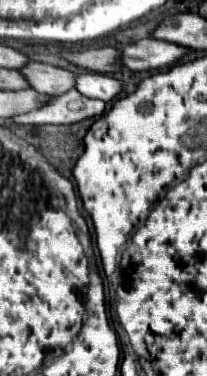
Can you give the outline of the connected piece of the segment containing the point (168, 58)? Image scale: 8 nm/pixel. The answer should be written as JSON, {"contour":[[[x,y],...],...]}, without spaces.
{"contour":[[[143,38],[135,44],[129,44],[121,50],[123,64],[133,70],[161,70],[171,64],[175,64],[179,58],[183,58],[189,52],[189,48],[171,44],[157,38]]]}

